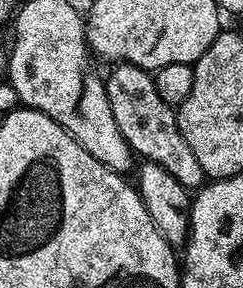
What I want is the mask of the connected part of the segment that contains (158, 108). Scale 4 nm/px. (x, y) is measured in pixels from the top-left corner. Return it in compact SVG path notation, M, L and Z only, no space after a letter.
M117 63L116 68L112 72L112 80L110 76L110 95L112 97L112 109L114 110L116 121L126 138L128 145L131 146L133 153L137 157L143 158L145 161L157 164L166 169L170 174L174 174L174 178L178 178L178 182L182 182L184 187L189 190L196 190L205 183L206 173L202 162L198 162L195 151L188 142L185 129L180 128L180 124L176 121L177 109L165 100L159 89L156 88L155 79L145 69L138 67L136 64Z

